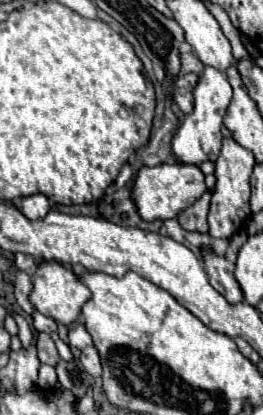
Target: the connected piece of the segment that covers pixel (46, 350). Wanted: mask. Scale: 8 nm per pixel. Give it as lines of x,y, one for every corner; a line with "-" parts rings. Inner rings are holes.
39,333
37,335
37,351
39,351
39,361
41,363
55,365
59,361
59,353
57,353
55,341
47,333

